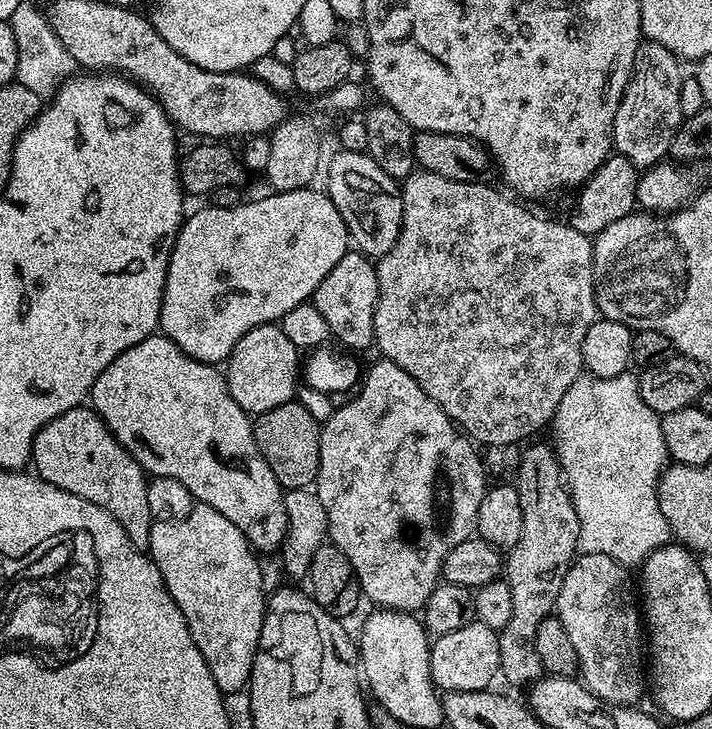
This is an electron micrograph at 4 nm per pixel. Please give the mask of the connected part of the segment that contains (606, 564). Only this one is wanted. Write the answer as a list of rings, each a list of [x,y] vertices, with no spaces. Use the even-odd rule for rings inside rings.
[[[580,554],[572,561],[572,565],[566,570],[566,578],[560,587],[558,598],[554,602],[555,615],[560,617],[562,626],[566,626],[566,634],[570,634],[570,642],[574,642],[574,650],[578,650],[578,662],[580,670],[579,679],[585,688],[589,688],[598,698],[602,698],[608,704],[623,704],[625,706],[636,706],[641,702],[640,695],[646,692],[646,628],[642,623],[642,608],[638,603],[638,588],[628,577],[629,569],[625,565],[618,563],[614,558],[610,558],[606,554]]]

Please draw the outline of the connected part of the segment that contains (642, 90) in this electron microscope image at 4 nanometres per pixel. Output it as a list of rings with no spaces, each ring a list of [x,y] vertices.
[[[644,42],[636,52],[632,76],[618,106],[618,114],[614,114],[612,147],[637,170],[653,168],[671,153],[674,138],[684,122],[678,94],[686,76],[680,73],[680,67],[681,61],[673,52],[666,50],[666,46]]]

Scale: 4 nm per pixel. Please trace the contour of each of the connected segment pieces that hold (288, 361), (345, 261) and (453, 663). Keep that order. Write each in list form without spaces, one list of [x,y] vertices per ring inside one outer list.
[[[279,323],[263,324],[250,329],[238,342],[238,346],[234,346],[226,361],[226,379],[234,402],[238,402],[244,412],[257,417],[293,399],[298,392],[296,371],[299,373],[302,368],[300,356],[301,353],[294,342],[286,338]]]
[[[348,251],[338,258],[338,266],[322,278],[318,290],[313,294],[311,303],[315,304],[318,314],[326,318],[326,326],[333,337],[336,336],[348,350],[372,348],[374,344],[374,312],[378,302],[378,274],[376,264],[363,252]]]
[[[472,623],[462,626],[462,630],[453,630],[450,634],[435,637],[430,644],[430,674],[437,689],[446,692],[482,692],[489,687],[492,679],[497,679],[500,670],[500,637],[497,632],[490,630],[490,626]]]

